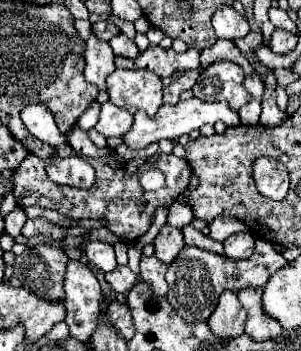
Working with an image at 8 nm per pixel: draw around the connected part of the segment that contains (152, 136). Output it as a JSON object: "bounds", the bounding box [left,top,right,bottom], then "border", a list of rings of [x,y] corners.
{"bounds":[122,98,240,150],"border":[[[198,98],[180,100],[178,104],[162,104],[154,118],[150,118],[146,112],[136,112],[134,114],[134,122],[132,122],[132,128],[124,134],[122,140],[124,140],[124,144],[130,150],[142,150],[142,148],[146,148],[146,146],[150,146],[154,142],[164,140],[164,138],[178,140],[182,134],[190,134],[192,130],[198,130],[204,124],[216,124],[218,120],[222,120],[226,126],[240,124],[238,112],[230,110],[228,104],[224,104],[224,102],[202,102]]]}

